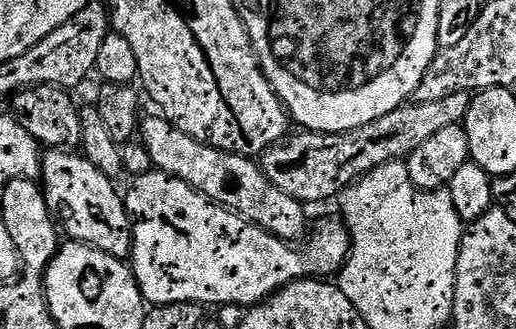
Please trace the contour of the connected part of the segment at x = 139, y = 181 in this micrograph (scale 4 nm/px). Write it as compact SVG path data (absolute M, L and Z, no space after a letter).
M151 173L137 176L133 183L130 196L127 194L124 199L134 232L132 270L140 293L151 308L174 307L177 303L216 303L215 305L230 304L249 309L270 299L275 292L298 279L337 276L350 258L350 232L346 230L345 222L324 224L315 233L314 240L310 243L310 256L305 259L300 252L290 248L293 246L259 227L243 226L243 231L238 235L234 228L235 216L179 179Z

